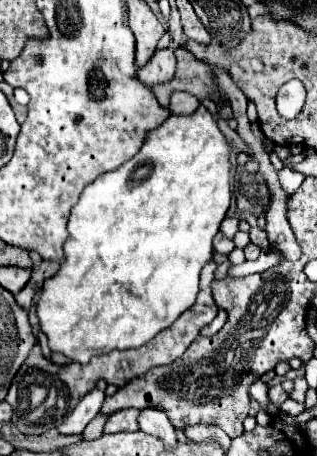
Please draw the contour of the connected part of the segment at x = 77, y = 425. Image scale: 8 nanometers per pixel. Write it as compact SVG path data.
M91 390L87 392L87 396L83 396L77 404L77 408L67 416L67 420L59 426L61 434L81 434L85 430L85 426L97 416L97 412L101 410L101 404L105 400L105 392L103 390Z

